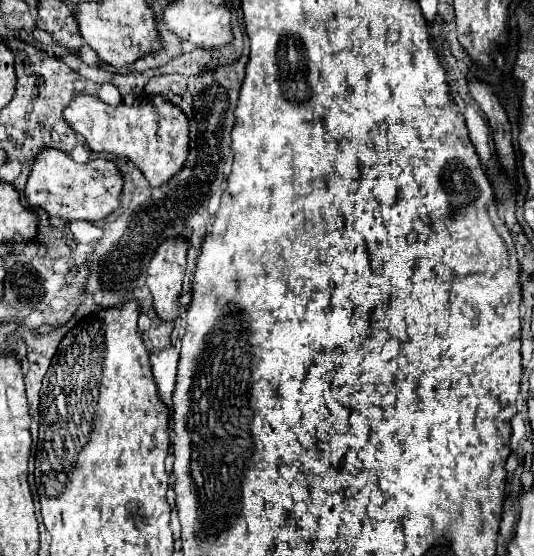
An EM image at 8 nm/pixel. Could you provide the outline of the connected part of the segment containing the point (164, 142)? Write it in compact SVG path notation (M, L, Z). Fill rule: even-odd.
M76 95L64 107L64 119L86 139L86 145L96 153L112 153L130 159L148 179L152 187L166 183L184 165L188 153L188 119L180 107L166 101L162 95L140 95L132 105L106 105L92 95Z

